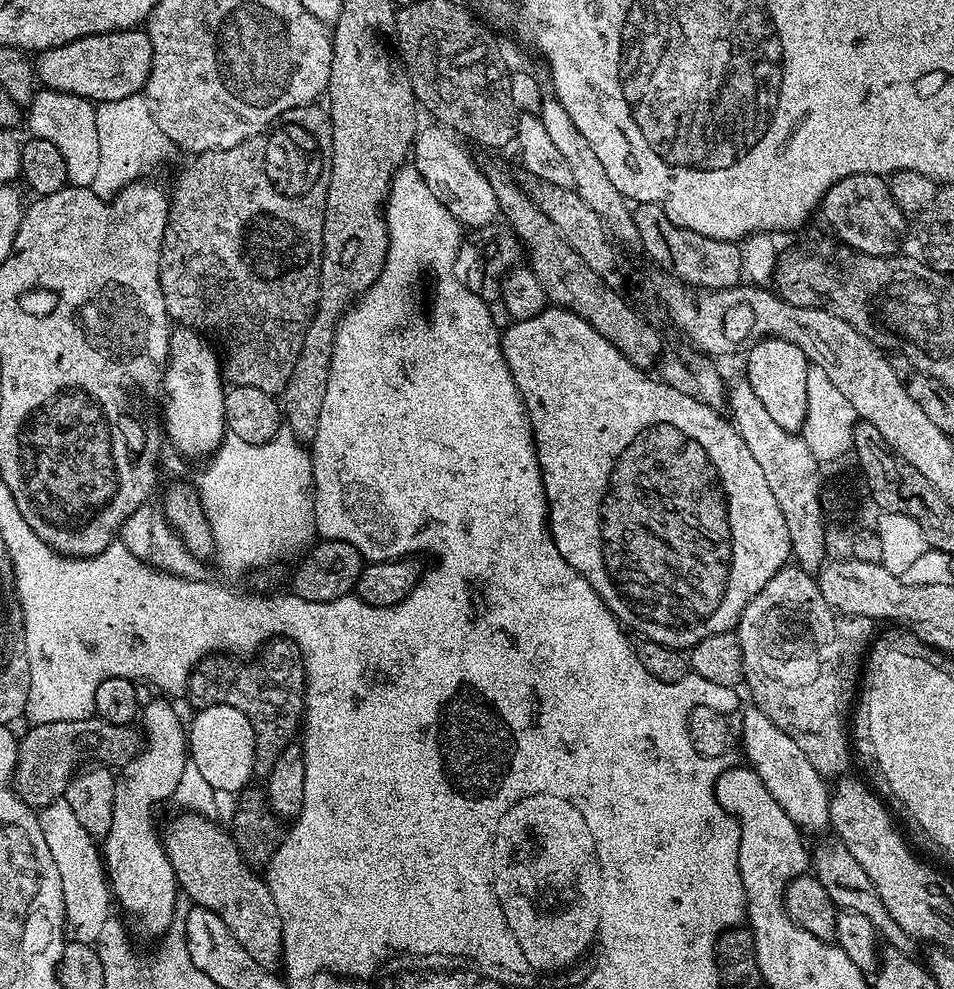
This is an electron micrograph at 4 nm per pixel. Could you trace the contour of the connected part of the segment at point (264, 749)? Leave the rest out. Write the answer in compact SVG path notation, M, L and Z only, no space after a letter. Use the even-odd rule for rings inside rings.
M273 638L251 658L228 654L224 660L224 703L242 710L254 726L255 775L267 778L278 754L297 739L304 719L304 661L292 640Z

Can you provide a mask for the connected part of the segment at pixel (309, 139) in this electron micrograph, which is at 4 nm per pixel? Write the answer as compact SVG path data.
M319 103L298 106L294 110L286 110L267 132L260 132L249 140L243 140L230 150L219 148L213 152L202 152L193 155L189 160L192 161L185 166L184 173L176 180L176 185L170 188L168 221L160 247L160 285L166 310L177 325L194 328L201 334L217 332L220 335L220 340L224 343L223 355L226 357L222 364L222 375L229 385L258 386L258 390L266 390L266 394L279 397L286 382L290 382L294 362L298 362L304 335L320 300L320 259L324 249L322 230L332 169L332 119L328 116L327 107Z

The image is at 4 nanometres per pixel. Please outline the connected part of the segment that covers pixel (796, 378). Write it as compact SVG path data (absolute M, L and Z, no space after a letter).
M759 340L748 349L746 359L746 379L754 386L754 394L758 394L762 407L782 430L799 433L806 418L806 374L810 367L806 354L785 340Z

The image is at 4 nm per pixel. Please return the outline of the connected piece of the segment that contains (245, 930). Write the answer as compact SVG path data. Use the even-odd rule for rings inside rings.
M187 810L179 813L168 824L168 833L162 836L166 854L170 858L170 866L176 875L176 882L181 893L192 899L193 905L210 910L226 922L226 930L246 946L246 954L258 962L258 966L269 970L281 967L284 958L282 946L282 918L278 914L278 906L274 906L274 894L268 889L267 879L261 878L251 866L243 860L238 846L232 841L232 833L227 827L219 828L212 816L202 816L198 812Z

